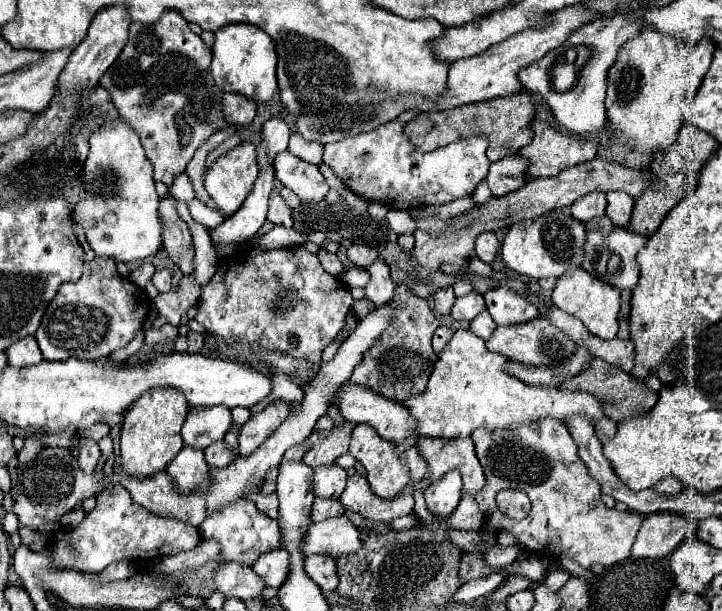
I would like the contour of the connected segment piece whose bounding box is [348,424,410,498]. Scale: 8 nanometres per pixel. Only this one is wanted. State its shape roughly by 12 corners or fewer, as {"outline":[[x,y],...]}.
{"outline":[[358,424],[348,450],[380,498],[408,482],[396,444]]}

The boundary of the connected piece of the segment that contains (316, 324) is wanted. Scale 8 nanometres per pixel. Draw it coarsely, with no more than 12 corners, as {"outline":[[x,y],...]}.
{"outline":[[304,246],[248,248],[196,320],[320,364],[354,300]]}

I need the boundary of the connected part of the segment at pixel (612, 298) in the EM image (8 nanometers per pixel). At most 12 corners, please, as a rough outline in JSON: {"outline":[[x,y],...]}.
{"outline":[[582,268],[558,278],[552,300],[594,336],[618,332],[620,290]]}

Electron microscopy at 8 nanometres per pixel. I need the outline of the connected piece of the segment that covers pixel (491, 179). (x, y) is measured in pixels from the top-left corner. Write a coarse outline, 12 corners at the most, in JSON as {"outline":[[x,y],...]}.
{"outline":[[520,154],[492,162],[486,176],[500,198],[526,184],[528,160]]}

